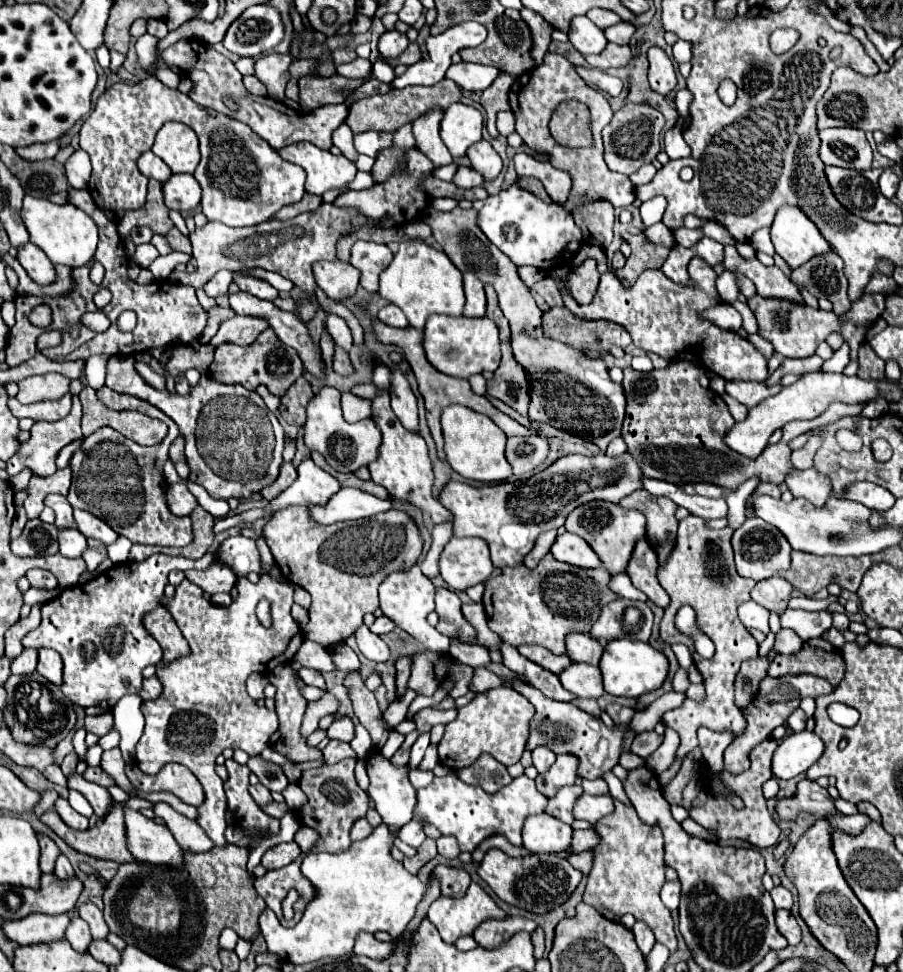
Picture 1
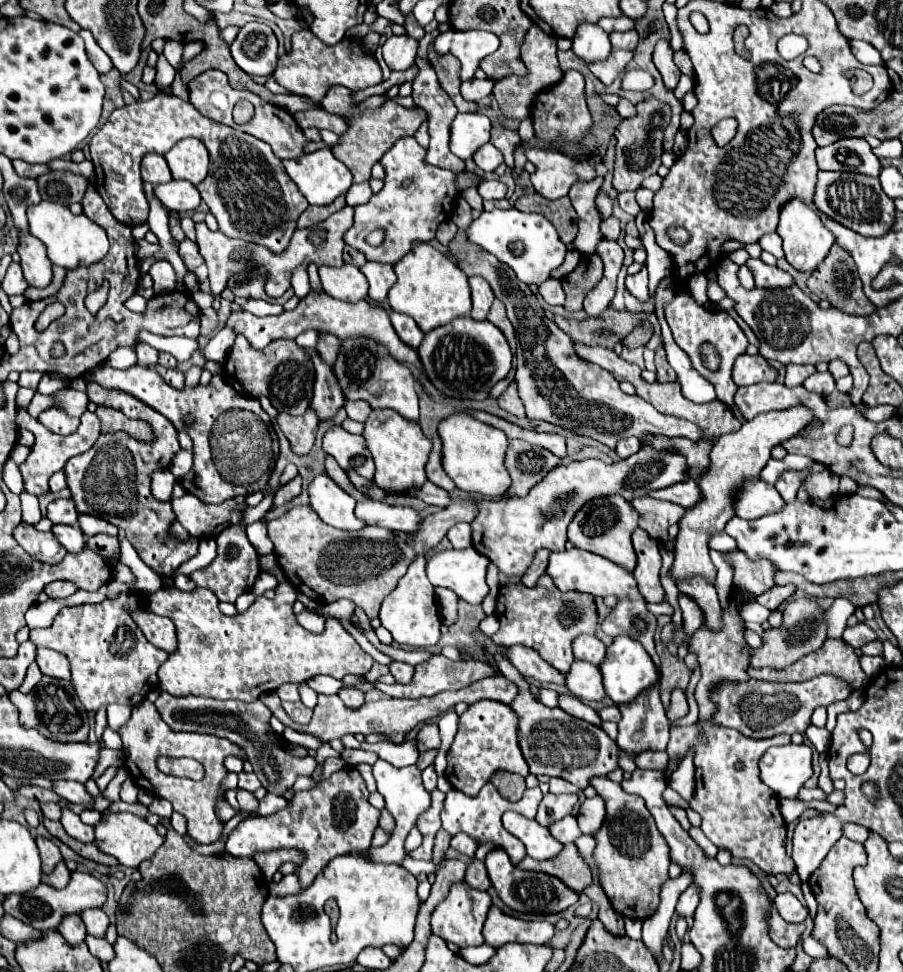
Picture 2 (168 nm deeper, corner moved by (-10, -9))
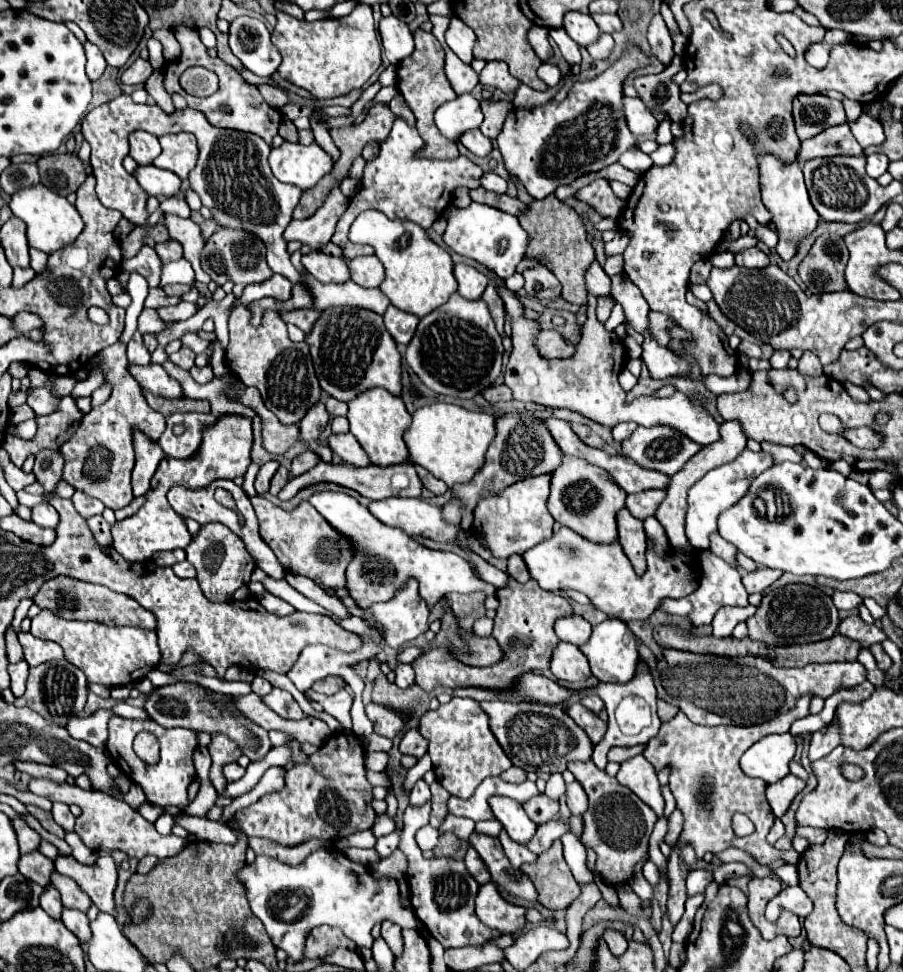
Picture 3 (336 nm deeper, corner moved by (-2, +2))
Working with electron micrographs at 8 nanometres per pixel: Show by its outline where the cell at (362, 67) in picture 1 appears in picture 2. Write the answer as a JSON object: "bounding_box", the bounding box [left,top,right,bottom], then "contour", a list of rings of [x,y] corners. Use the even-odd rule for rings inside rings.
{"bounding_box":[273,28,381,102],"contour":[[[303,28],[292,35],[291,43],[290,52],[279,58],[273,78],[277,84],[293,94],[301,94],[315,102],[321,102],[331,86],[339,84],[355,92],[381,82],[381,66],[375,56],[363,48],[362,39],[343,39],[334,46],[329,46],[319,40],[311,30]]]}

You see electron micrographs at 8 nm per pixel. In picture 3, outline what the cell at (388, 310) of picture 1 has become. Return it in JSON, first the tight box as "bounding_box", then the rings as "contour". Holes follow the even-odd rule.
{"bounding_box":[383,305,419,345],"contour":[[[393,305],[387,307],[387,311],[383,313],[383,321],[385,321],[385,327],[387,331],[391,333],[391,337],[397,341],[397,343],[403,343],[407,345],[417,329],[417,323],[419,323],[419,317],[411,315],[411,313],[405,313]]]}

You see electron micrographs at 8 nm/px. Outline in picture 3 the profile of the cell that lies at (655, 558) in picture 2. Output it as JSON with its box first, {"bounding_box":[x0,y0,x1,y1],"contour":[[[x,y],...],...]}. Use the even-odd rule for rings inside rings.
{"bounding_box":[617,509,647,575],"contour":[[[621,509],[617,513],[617,531],[619,531],[619,543],[629,557],[633,569],[637,575],[643,575],[647,571],[647,539],[643,531],[643,521],[635,519],[627,509]]]}

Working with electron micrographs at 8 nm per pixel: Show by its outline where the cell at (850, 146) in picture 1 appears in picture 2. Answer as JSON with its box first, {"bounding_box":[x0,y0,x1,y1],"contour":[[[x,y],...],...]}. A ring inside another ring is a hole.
{"bounding_box":[815,138,881,176],"contour":[[[843,138],[815,152],[819,170],[837,172],[861,172],[867,176],[879,176],[881,164],[871,152],[871,146],[863,138]]]}

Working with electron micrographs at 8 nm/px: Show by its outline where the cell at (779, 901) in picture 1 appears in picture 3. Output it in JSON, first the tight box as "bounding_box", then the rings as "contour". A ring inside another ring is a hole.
{"bounding_box":[765,885,813,923],"contour":[[[797,885],[797,887],[785,887],[775,899],[769,901],[765,917],[775,923],[779,919],[781,911],[791,911],[797,917],[807,917],[813,909],[811,899],[805,895],[805,891]]]}

